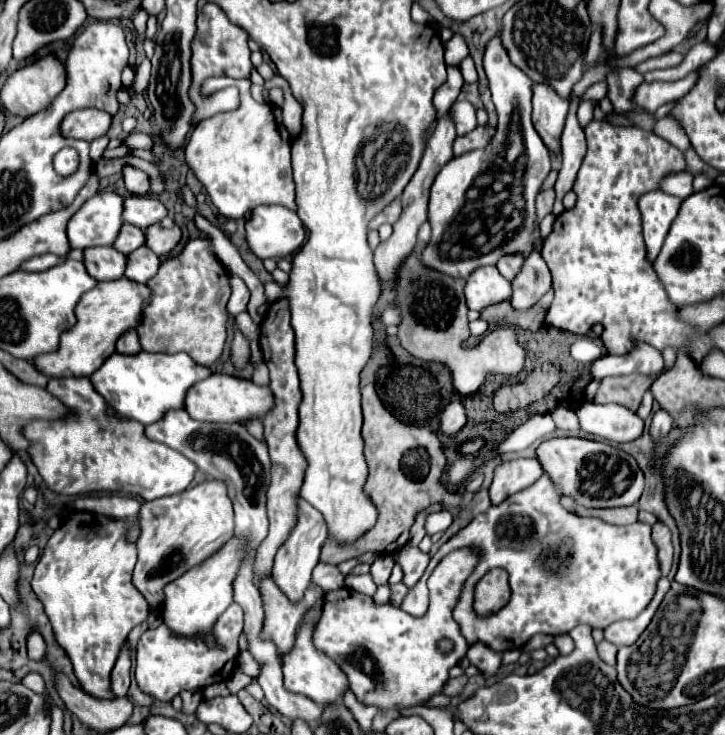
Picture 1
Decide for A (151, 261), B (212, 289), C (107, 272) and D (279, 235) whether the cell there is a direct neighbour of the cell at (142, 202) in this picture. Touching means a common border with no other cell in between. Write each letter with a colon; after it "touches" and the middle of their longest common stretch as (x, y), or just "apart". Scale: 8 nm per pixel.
A: apart
B: apart
C: apart
D: apart

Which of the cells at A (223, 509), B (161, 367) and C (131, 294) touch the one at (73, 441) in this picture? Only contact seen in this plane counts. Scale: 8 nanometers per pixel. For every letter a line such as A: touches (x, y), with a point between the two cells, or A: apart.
A: touches (169, 495)
B: touches (97, 391)
C: touches (68, 376)

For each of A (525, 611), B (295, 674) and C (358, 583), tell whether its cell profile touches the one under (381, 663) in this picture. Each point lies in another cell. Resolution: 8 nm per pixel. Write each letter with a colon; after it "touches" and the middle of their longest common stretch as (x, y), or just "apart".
A: touches (458, 597)
B: touches (329, 657)
C: touches (358, 591)

